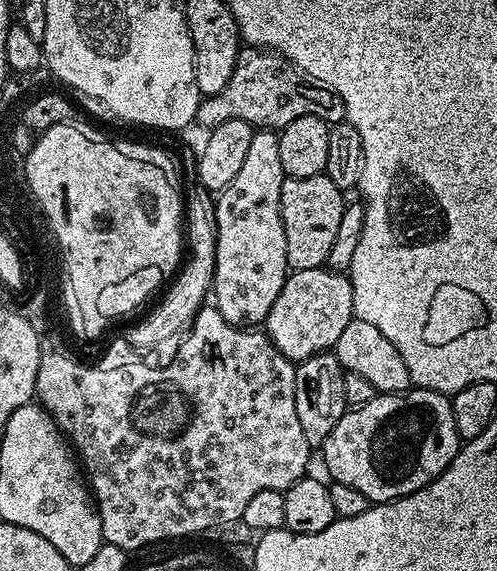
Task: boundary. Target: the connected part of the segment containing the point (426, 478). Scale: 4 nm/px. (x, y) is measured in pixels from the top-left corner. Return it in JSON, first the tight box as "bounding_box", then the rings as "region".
{"bounding_box":[319,387,462,503],"region":[[[410,387],[404,393],[378,393],[371,403],[346,411],[319,453],[333,481],[347,483],[367,495],[369,502],[380,503],[398,501],[430,485],[462,444],[455,431],[452,400],[443,393]]]}

